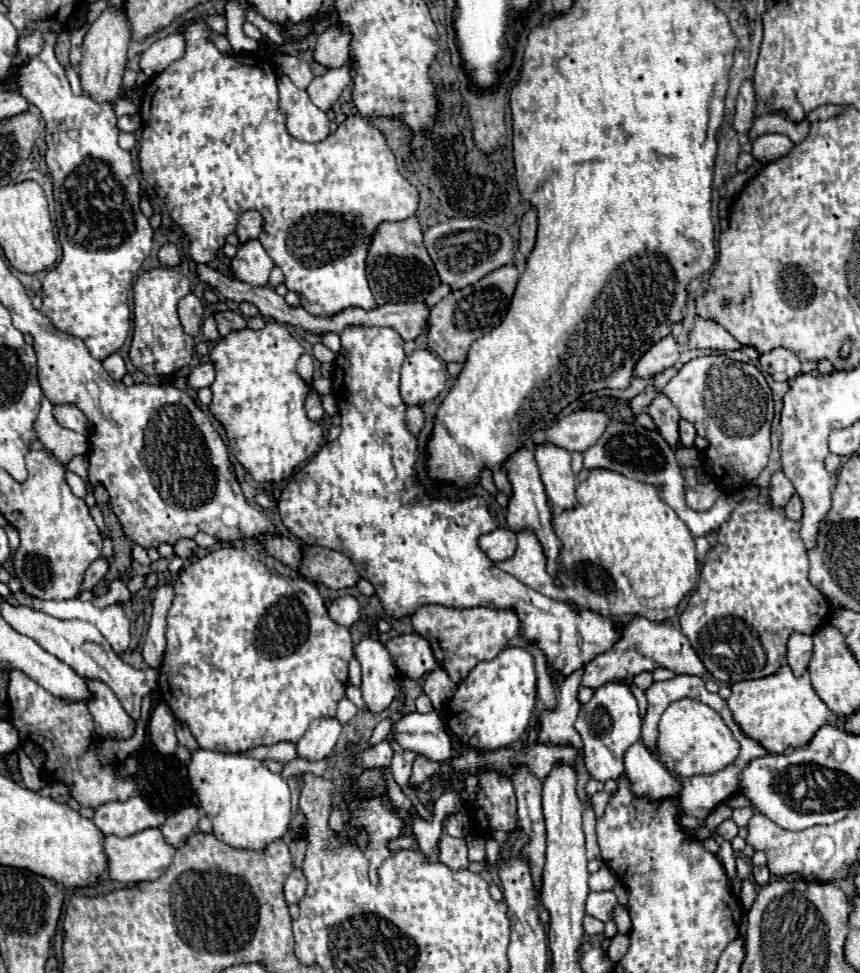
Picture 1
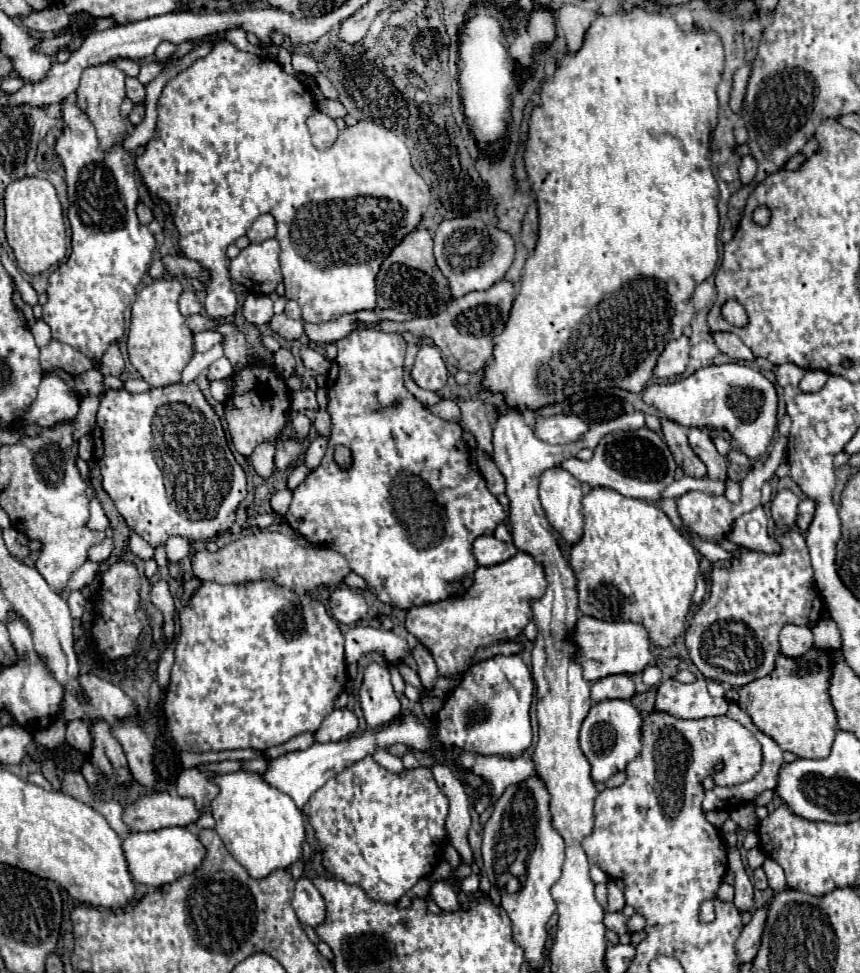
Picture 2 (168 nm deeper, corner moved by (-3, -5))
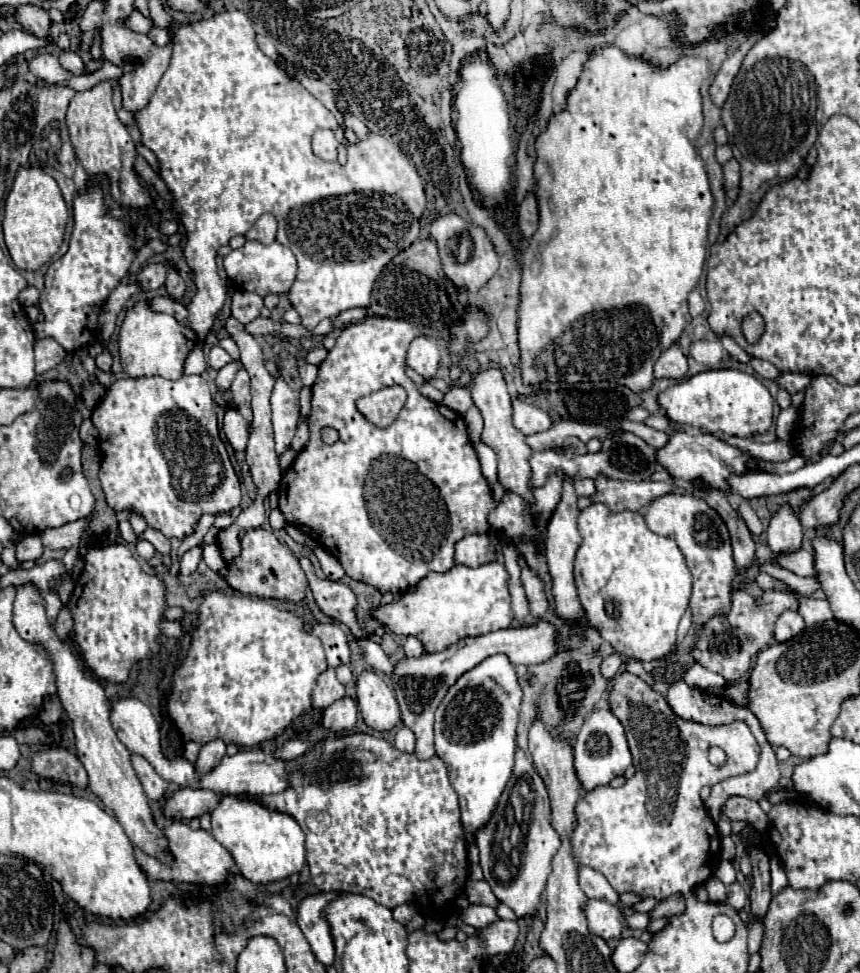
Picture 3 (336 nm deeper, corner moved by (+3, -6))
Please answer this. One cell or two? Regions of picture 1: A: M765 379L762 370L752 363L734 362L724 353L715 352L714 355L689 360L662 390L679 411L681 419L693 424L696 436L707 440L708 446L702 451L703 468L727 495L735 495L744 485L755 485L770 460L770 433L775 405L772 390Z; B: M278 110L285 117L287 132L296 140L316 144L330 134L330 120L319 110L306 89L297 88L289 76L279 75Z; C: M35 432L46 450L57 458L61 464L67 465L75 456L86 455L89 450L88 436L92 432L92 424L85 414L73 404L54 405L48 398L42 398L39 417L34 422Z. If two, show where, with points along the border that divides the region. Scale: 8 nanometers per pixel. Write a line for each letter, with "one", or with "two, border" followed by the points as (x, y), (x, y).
A: one
B: one
C: two, border (54, 405), (52, 415), (59, 424), (87, 437)

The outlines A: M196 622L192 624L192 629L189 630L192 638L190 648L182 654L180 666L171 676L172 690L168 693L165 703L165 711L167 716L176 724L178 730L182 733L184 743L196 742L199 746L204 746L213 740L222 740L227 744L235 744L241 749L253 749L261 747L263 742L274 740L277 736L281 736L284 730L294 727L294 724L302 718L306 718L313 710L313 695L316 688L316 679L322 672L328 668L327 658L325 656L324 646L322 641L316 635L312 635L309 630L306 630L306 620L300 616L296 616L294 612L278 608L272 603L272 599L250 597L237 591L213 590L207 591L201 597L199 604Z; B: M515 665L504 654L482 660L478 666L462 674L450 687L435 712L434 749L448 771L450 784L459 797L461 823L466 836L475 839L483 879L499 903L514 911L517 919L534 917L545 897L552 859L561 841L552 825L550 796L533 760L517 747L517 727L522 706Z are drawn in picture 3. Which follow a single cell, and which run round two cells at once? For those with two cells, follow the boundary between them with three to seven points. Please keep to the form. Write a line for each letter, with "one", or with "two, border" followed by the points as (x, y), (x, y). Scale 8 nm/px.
A: one
B: two, border (518, 748), (514, 752), (511, 774), (498, 801), (489, 819), (474, 837)

